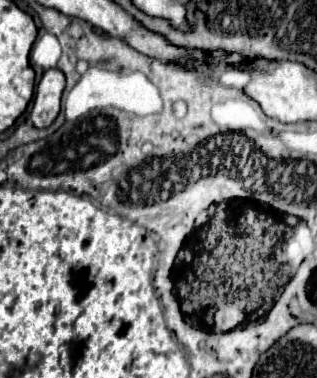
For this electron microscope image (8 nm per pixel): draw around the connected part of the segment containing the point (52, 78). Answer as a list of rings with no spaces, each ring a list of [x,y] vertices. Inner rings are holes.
[[[50,68],[44,72],[36,88],[30,112],[30,120],[36,128],[48,128],[56,120],[56,116],[60,114],[60,100],[64,86],[66,86],[64,74],[58,68]]]

